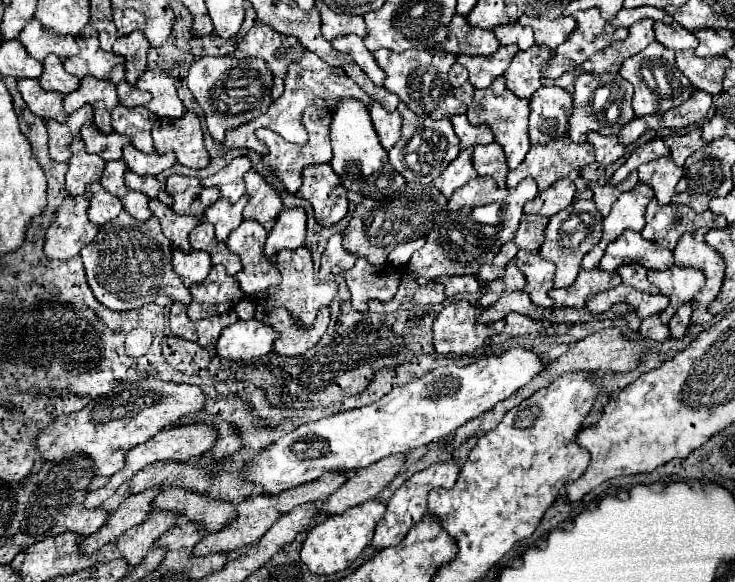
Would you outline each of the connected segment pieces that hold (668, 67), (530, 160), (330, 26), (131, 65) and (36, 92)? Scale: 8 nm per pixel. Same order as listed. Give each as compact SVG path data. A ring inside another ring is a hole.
M658 41L650 43L642 53L630 57L626 63L620 67L620 75L634 85L634 113L636 117L642 115L658 115L666 113L668 109L674 109L688 101L694 93L694 87L690 85L688 77L678 69L674 53L670 49L664 49Z
M570 137L554 139L546 145L532 145L518 169L508 173L506 187L516 187L522 179L532 177L538 189L544 191L572 169L594 162L594 147L590 143L576 145Z
M324 3L318 5L320 15L322 15L322 35L332 41L334 37L342 37L342 35L366 35L366 25L364 25L364 17L354 17L354 15L338 15L332 9L328 9Z
M138 31L116 39L116 43L112 47L112 51L116 55L122 55L126 59L126 63L124 63L124 67L126 67L126 81L130 85L134 85L138 81L138 77L146 71L148 47L150 45L148 45L146 37L142 37L142 33L138 33Z
M20 79L18 91L22 93L28 109L42 119L56 119L58 123L66 121L66 111L62 109L62 93L44 91L38 85L38 79Z

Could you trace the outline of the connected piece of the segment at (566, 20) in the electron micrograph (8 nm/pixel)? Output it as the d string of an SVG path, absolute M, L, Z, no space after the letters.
M522 15L518 21L524 27L528 25L528 27L534 29L536 45L548 45L550 49L556 49L576 29L574 17L558 17L558 19L550 21L550 19L542 19L542 17L532 19L528 15Z

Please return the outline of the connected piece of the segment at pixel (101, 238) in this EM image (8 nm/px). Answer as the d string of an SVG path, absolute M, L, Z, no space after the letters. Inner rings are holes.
M154 215L148 223L140 223L132 217L118 217L118 221L100 227L94 241L80 251L80 257L84 261L86 279L94 297L112 311L138 309L162 295L182 305L190 303L190 291L178 277L158 277L164 271L172 271L172 247L160 229L158 217ZM106 233L112 233L112 245L106 241ZM124 255L128 255L128 273L134 273L134 277L124 273Z

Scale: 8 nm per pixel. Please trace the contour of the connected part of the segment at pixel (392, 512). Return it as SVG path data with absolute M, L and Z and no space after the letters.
M450 461L450 463L438 463L438 465L432 465L432 467L416 473L416 475L412 475L408 481L404 481L404 485L388 501L386 513L384 513L382 521L376 525L376 529L374 529L372 547L380 551L380 549L386 549L390 545L398 545L406 537L408 529L412 529L426 515L426 499L428 499L428 493L432 489L438 489L438 487L452 489L452 485L456 483L458 471L460 471L460 467L454 461Z

